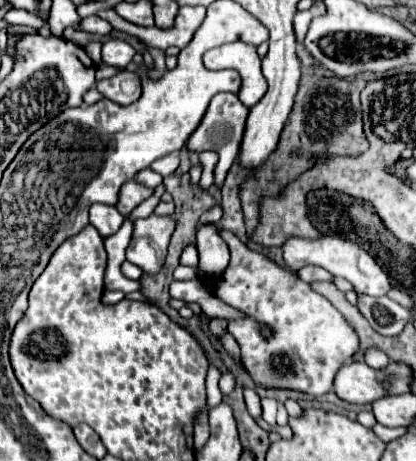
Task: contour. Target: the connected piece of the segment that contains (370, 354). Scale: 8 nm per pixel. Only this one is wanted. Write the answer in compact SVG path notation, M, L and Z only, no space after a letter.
M372 349L372 351L366 351L364 363L366 363L368 367L372 367L372 369L386 369L386 365L388 365L390 361L388 361L388 357L386 357L382 351Z

